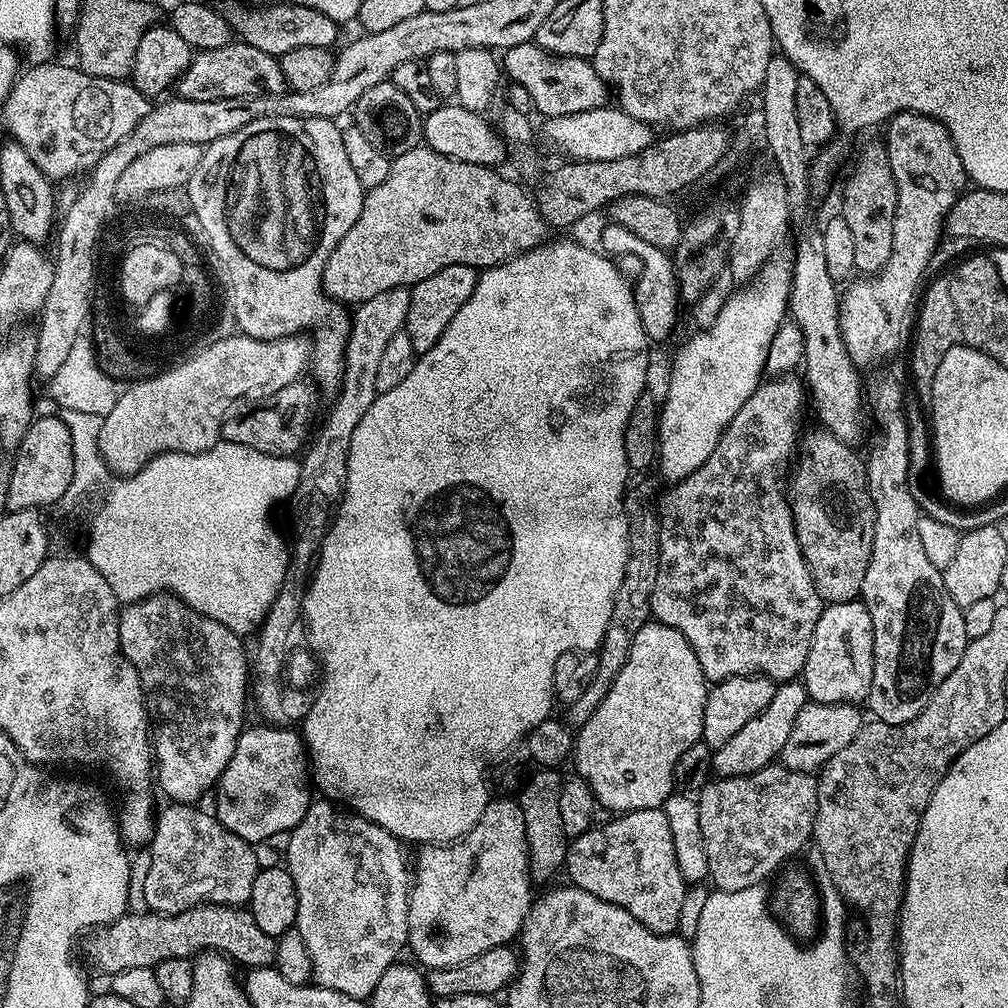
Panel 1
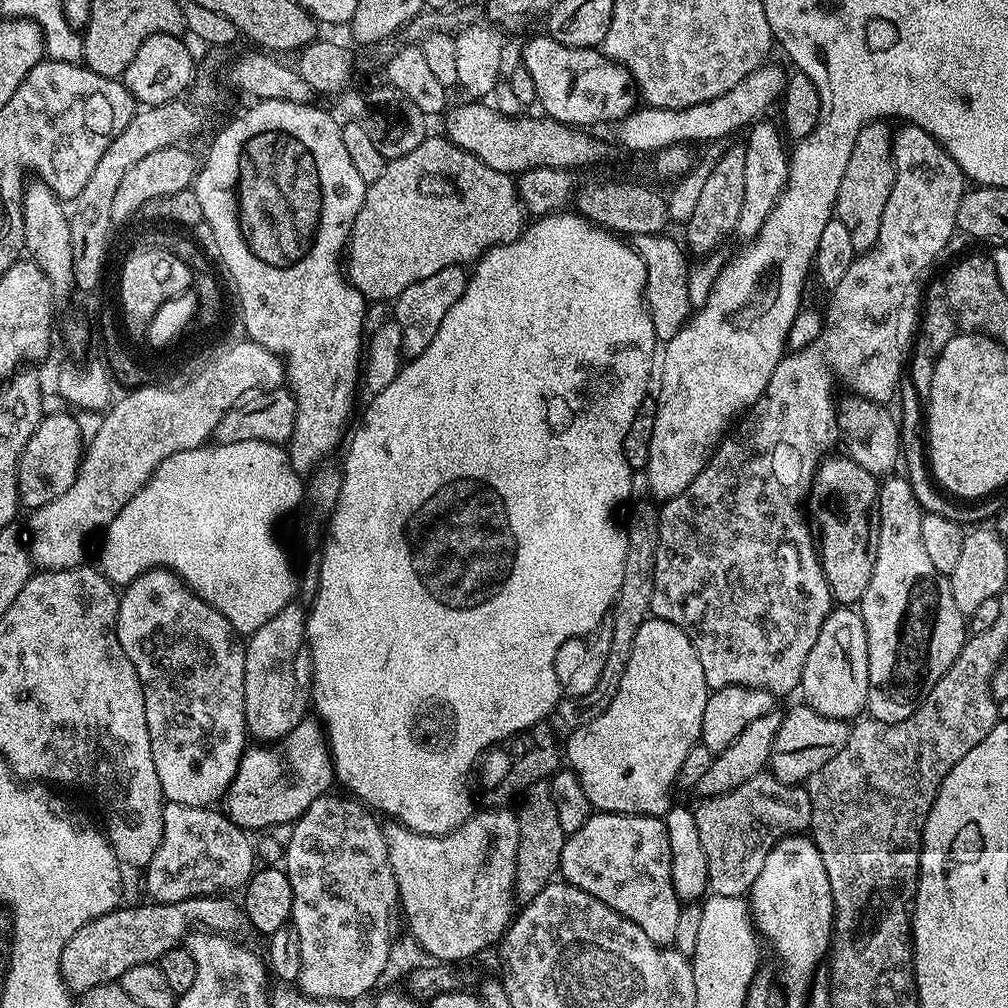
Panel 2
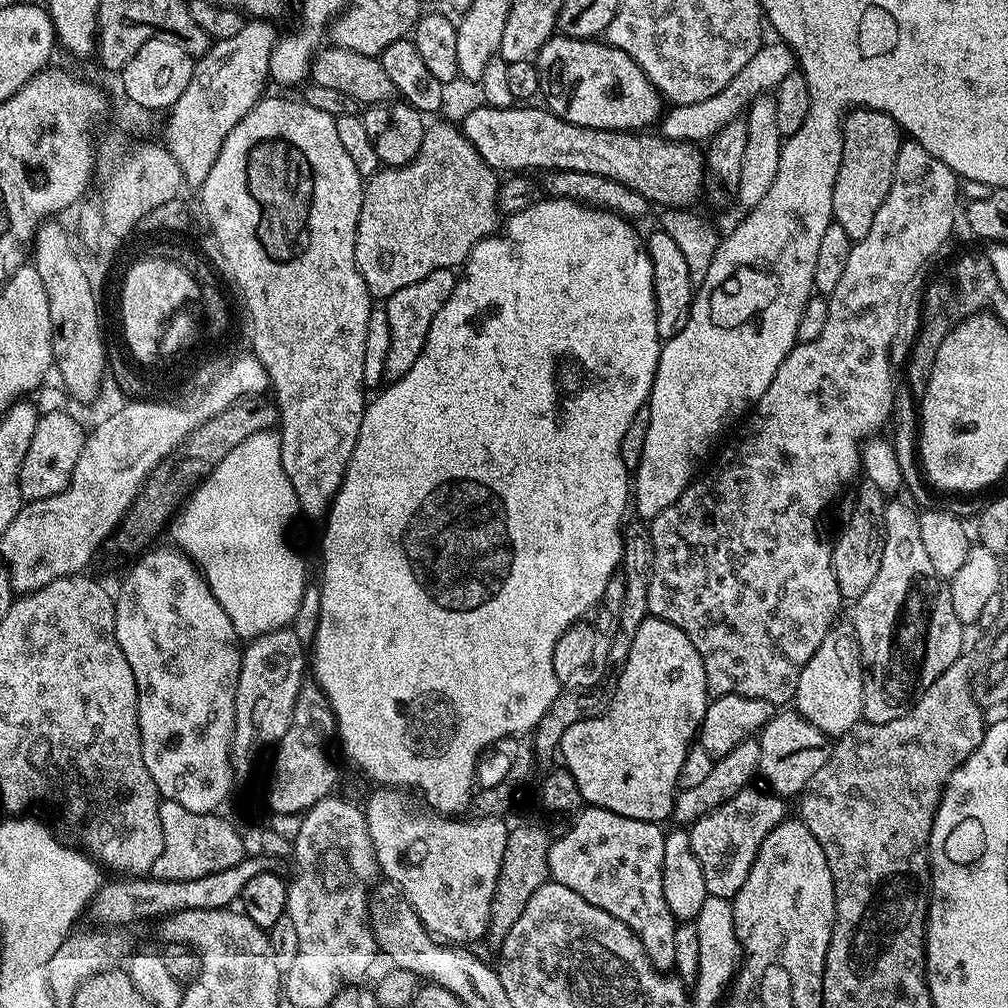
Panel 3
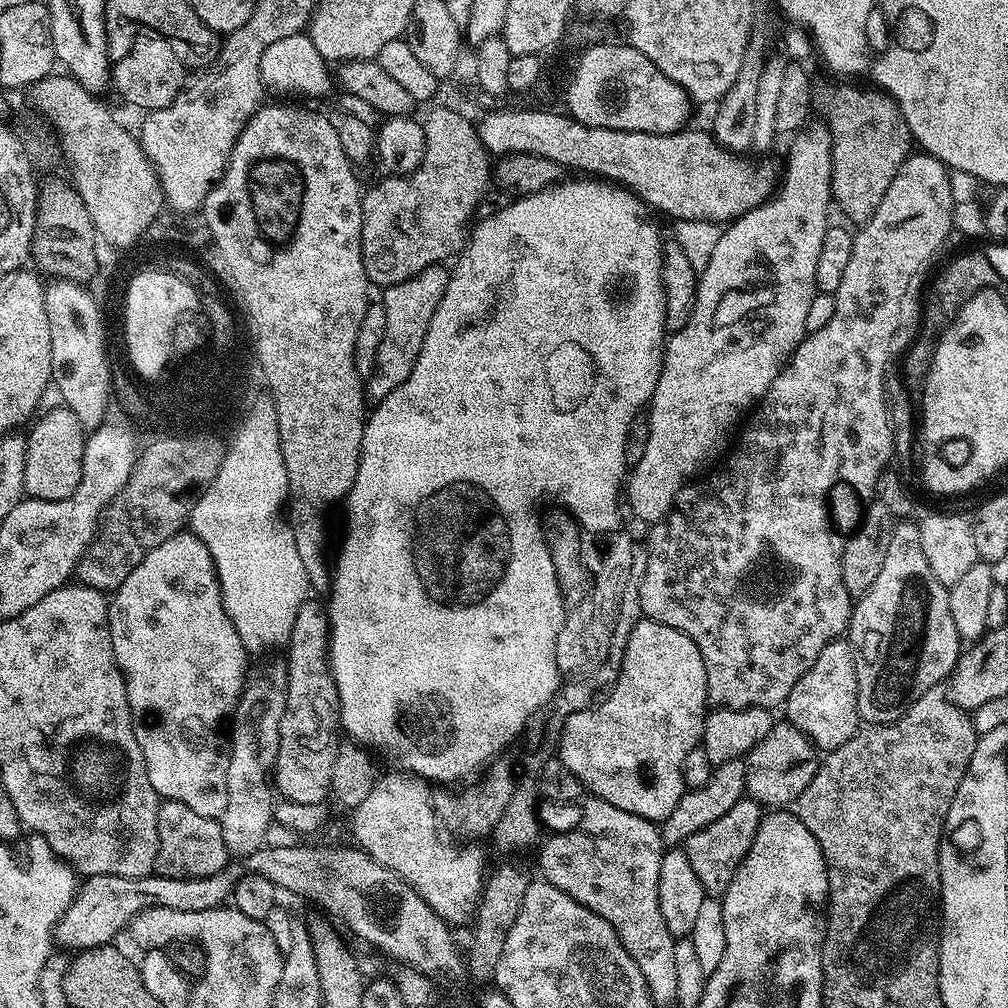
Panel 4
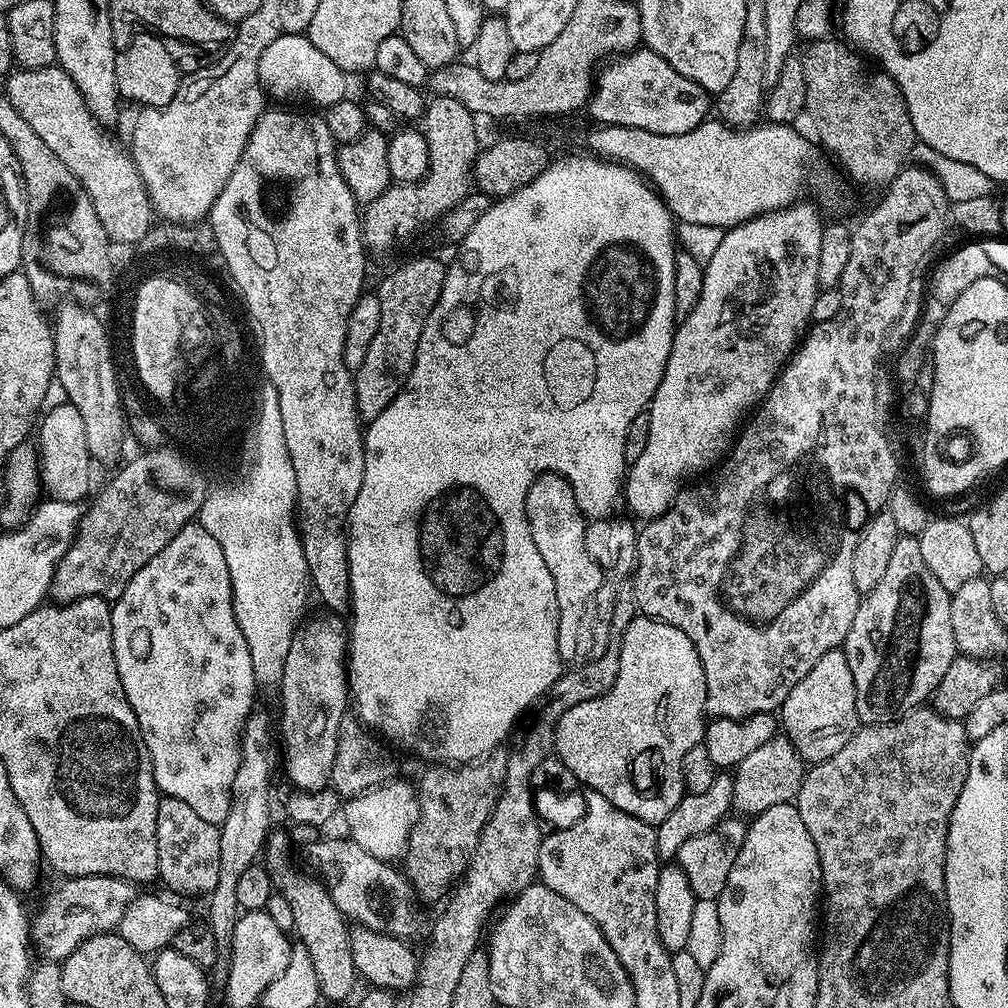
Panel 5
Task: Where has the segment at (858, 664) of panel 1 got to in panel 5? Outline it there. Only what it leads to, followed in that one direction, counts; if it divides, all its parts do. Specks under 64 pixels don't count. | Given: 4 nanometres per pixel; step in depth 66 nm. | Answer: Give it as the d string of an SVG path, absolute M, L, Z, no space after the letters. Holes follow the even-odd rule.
M835 648L818 658L814 670L810 670L794 690L790 690L786 702L778 710L778 720L783 735L809 765L834 758L834 754L850 742L858 727L858 717L854 674L850 674L850 662L844 651Z

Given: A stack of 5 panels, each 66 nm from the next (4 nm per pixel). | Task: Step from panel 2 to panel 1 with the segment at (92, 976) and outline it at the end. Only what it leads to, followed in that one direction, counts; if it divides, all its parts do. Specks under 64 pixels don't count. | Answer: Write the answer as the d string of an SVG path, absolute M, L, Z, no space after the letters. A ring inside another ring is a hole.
M199 904L173 916L129 911L112 924L97 927L88 938L84 952L89 962L107 974L155 968L158 962L166 962L166 958L195 958L201 952L221 952L237 965L245 964L248 970L266 968L276 962L277 937L260 929L247 907L231 904Z

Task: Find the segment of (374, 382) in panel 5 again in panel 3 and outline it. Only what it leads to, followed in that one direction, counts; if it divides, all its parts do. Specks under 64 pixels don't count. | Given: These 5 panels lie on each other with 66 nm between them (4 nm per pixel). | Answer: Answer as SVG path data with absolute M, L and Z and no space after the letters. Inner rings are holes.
M453 269L434 270L434 274L426 274L422 282L410 282L410 286L402 286L402 290L387 297L386 307L390 318L390 354L386 354L384 374L389 381L402 378L406 370L410 370L414 362L418 362L418 354L422 354L426 334L430 334L430 322L434 322L434 314L442 310L446 298L450 298L457 279L457 273Z

